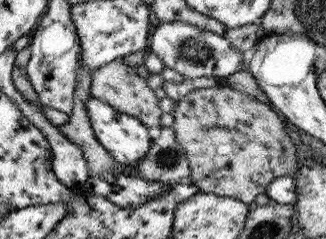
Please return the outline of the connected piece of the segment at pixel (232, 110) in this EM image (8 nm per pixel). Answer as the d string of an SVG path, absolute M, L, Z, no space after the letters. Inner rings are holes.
M224 83L190 90L175 103L173 124L170 128L189 164L186 182L190 182L198 193L232 197L249 205L258 194L266 191L274 178L282 175L293 177L297 174L299 168L295 160L295 145L284 132L284 123L268 105Z

